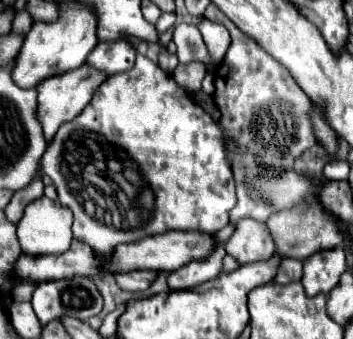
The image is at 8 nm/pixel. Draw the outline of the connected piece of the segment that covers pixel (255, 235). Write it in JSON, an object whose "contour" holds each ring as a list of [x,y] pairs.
{"contour":[[[242,219],[236,225],[234,235],[224,243],[224,249],[228,255],[236,257],[240,265],[272,259],[276,251],[264,223],[258,223],[254,219]]]}

